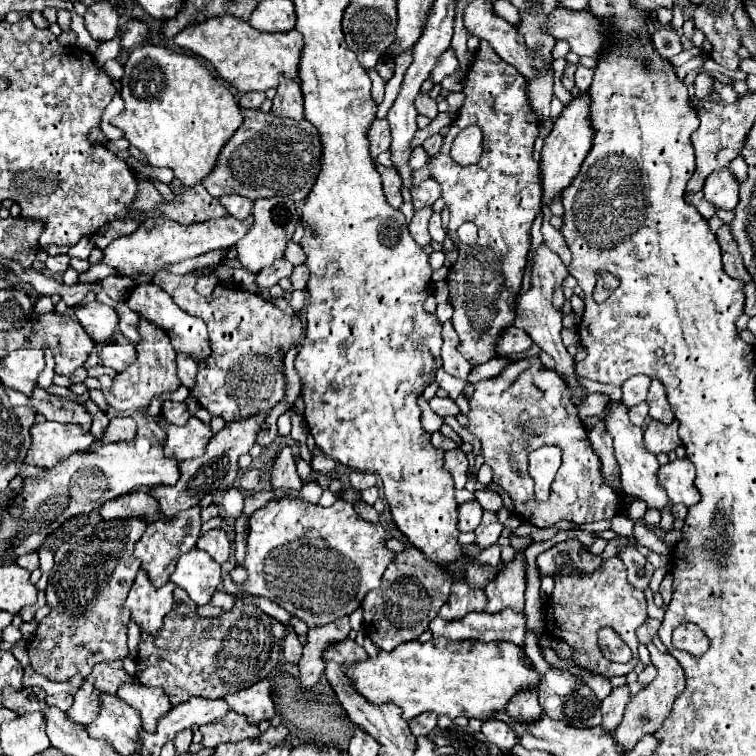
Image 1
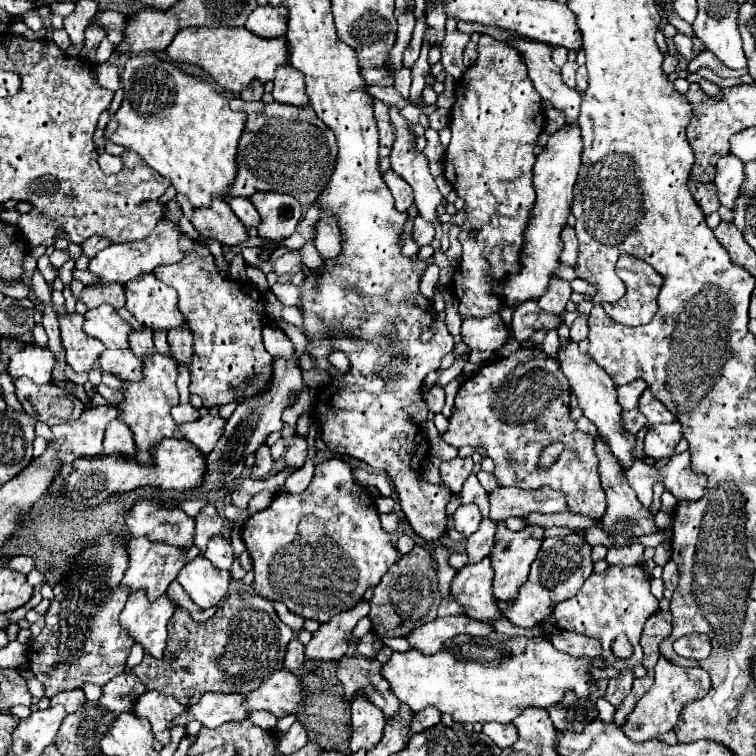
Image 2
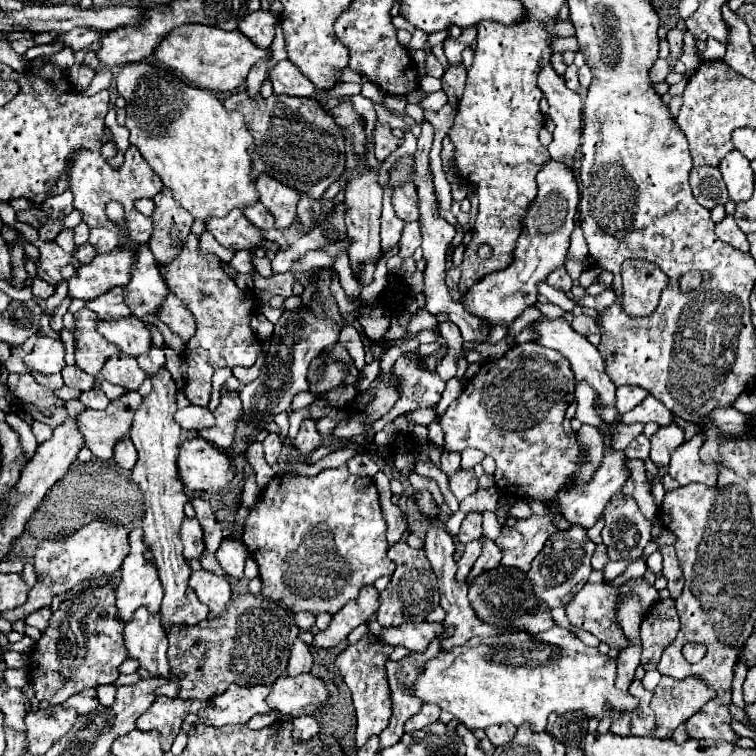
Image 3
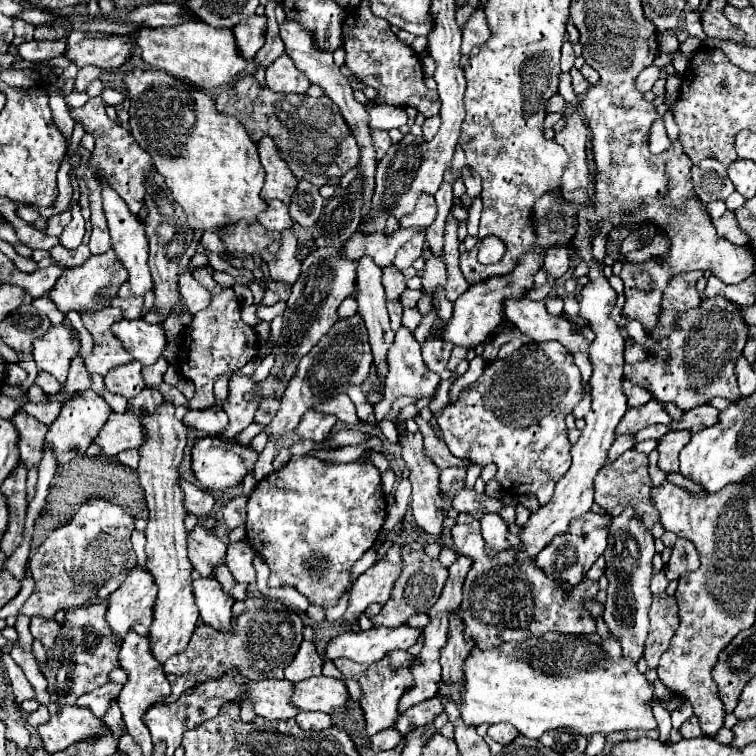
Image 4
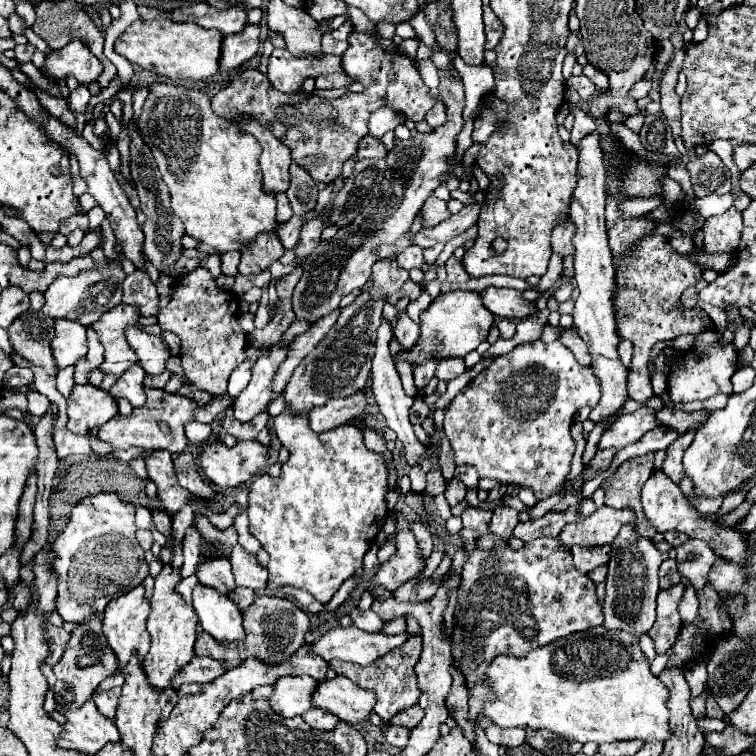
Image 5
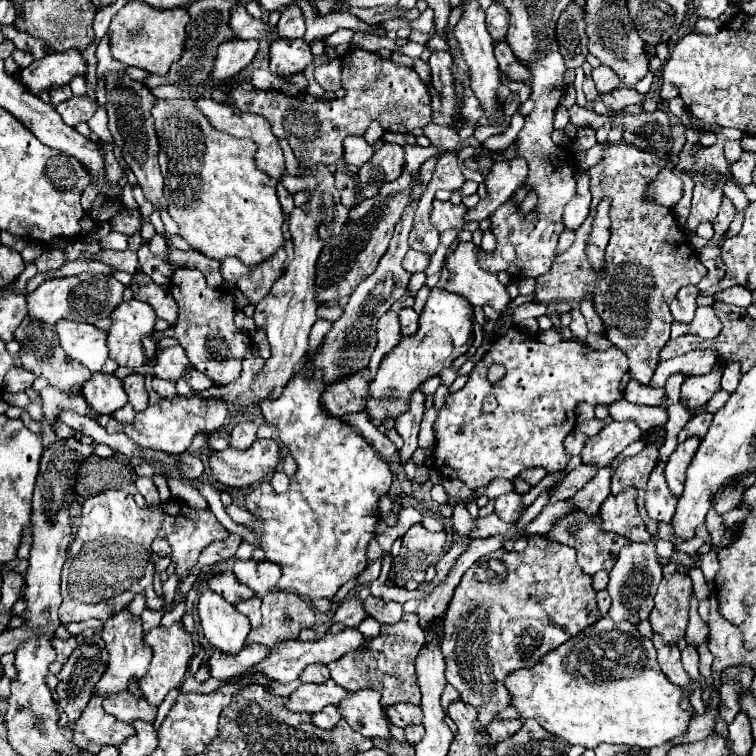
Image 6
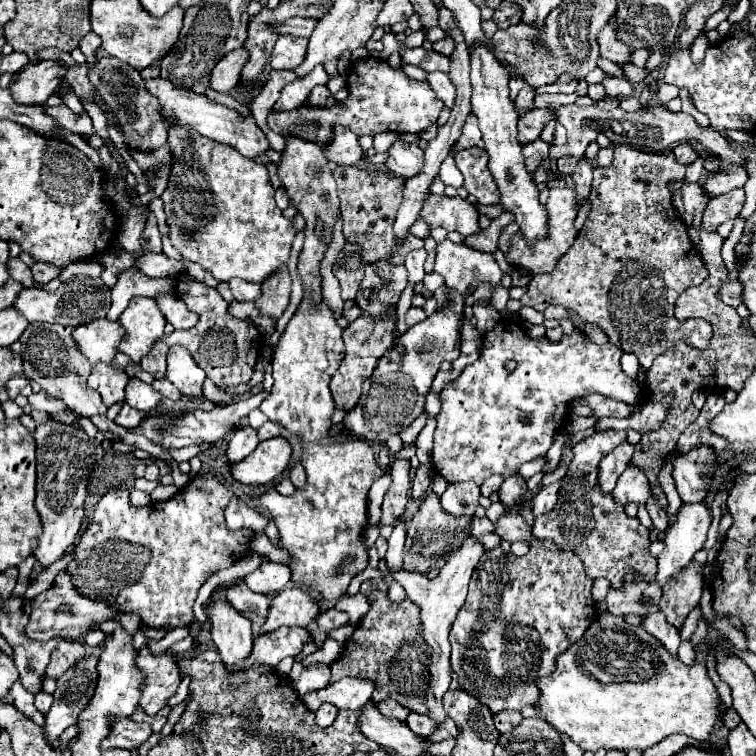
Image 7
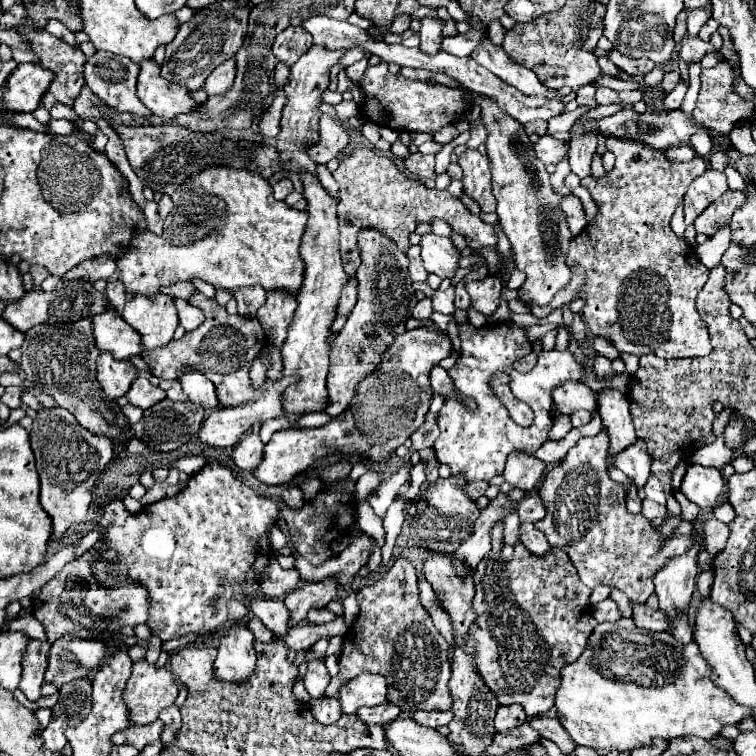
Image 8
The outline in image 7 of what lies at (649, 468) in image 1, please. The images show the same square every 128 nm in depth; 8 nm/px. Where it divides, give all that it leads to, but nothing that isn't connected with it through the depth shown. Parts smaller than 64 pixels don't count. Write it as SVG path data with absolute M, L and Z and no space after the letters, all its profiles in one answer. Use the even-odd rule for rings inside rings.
M452 240L438 244L434 272L442 274L446 286L462 296L470 294L478 284L498 286L502 280L502 270L492 254L454 244Z

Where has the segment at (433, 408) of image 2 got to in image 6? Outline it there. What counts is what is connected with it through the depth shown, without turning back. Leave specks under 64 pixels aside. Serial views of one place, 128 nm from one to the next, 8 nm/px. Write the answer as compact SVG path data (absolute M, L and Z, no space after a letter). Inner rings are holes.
M412 308L400 310L400 332L402 336L412 336L418 330L418 314Z

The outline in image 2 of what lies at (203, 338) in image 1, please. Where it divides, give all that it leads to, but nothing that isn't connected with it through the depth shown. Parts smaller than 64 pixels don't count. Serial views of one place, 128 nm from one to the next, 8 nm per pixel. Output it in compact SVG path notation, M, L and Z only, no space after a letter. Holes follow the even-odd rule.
M154 274L138 276L126 286L126 310L152 330L172 330L188 326L186 316L178 310L174 288L162 284Z

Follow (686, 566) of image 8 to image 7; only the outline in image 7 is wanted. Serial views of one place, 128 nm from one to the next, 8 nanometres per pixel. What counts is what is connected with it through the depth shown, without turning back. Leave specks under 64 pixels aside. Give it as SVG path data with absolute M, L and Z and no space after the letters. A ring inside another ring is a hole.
M704 502L682 504L676 522L666 530L664 552L658 556L658 584L666 584L678 568L690 564L692 556L704 546L706 532L710 528L710 510ZM682 642L680 644L680 650L678 650L678 658L686 664L686 666L692 666L696 662L696 650L690 642Z

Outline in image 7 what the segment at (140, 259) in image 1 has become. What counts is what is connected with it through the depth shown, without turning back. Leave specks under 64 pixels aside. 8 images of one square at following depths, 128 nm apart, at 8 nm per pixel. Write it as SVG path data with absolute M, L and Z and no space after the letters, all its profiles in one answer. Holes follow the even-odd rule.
M72 278L70 282L62 284L58 290L48 292L42 288L24 288L14 306L22 312L28 322L48 322L48 324L62 324L62 326L78 326L90 320L104 318L110 308L110 288L102 280L92 278Z

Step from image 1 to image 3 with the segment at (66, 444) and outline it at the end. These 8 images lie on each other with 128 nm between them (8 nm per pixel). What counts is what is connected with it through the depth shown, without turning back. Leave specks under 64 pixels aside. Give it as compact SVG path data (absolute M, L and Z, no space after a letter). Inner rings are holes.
M126 392L104 410L86 408L76 418L78 430L84 436L84 446L96 458L110 460L114 454L114 440L118 440L118 436L128 436L130 420L140 402L142 396L138 392Z

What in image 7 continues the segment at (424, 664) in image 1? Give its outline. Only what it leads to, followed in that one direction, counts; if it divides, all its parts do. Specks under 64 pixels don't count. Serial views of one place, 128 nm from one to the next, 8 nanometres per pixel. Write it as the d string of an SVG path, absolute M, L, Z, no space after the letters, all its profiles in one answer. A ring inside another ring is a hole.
M600 614L584 636L556 658L554 672L546 678L538 678L536 686L540 690L536 714L582 750L592 752L600 748L646 750L670 734L686 734L698 742L706 742L718 716L718 692L704 664L698 662L694 668L686 668L686 664L670 656L644 628L630 626L622 616L612 614Z

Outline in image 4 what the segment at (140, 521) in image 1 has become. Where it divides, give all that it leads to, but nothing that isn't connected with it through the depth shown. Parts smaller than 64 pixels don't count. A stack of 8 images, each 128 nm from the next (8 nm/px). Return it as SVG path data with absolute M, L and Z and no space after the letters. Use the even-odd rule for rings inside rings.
M98 602L84 608L68 610L64 624L60 626L58 640L54 642L52 656L46 660L42 674L48 682L50 700L56 704L76 704L76 698L104 686L110 678L108 674L118 666L118 646L120 638L110 630L104 614L108 604Z

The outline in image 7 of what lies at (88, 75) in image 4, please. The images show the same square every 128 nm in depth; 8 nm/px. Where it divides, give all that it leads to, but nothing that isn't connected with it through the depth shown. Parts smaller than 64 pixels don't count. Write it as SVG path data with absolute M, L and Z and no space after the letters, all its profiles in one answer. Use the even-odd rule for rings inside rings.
M64 104L52 106L52 108L46 106L46 114L54 116L54 120L58 120L60 126L64 126L66 130L70 130L70 132L74 132L74 134L94 132L88 114L76 114L76 112L72 112L72 110L70 110L68 106L64 106Z

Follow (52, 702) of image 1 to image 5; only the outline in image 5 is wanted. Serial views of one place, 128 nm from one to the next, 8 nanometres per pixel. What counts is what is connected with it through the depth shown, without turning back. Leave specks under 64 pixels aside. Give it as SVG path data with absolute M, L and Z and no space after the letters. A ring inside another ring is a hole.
M112 688L112 690L104 690L104 692L98 692L94 694L94 704L96 708L106 716L106 718L114 718L114 712L116 712L116 706L118 706L118 696L120 696L120 688Z

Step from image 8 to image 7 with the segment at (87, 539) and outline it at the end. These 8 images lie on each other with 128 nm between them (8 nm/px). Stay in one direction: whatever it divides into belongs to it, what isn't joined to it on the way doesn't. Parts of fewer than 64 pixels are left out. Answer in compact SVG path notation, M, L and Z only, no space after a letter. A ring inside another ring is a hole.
M67 552L60 560L49 566L39 573L36 578L29 584L24 598L33 600L38 594L50 588L54 583L58 572L65 570L68 564L73 560L74 554Z

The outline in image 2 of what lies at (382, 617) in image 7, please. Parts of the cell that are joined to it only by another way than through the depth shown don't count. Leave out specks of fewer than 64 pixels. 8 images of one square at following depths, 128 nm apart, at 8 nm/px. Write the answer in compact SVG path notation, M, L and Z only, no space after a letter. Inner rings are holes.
M370 632L368 636L360 638L358 648L356 648L356 656L374 656L376 658L380 648L382 648L382 640L378 640L378 636L374 636L374 632ZM354 700L352 704L352 738L350 738L350 750L372 750L382 740L382 730L386 724L386 718L374 704L366 704L366 700Z

